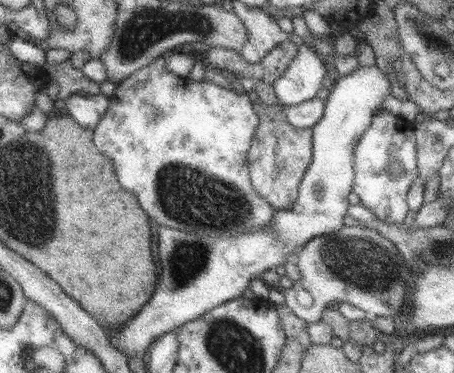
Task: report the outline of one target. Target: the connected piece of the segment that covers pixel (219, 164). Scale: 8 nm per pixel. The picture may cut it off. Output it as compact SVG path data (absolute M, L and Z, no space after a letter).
M163 55L156 62L150 63L148 67L141 68L140 71L136 71L128 79L116 84L116 89L110 96L109 109L100 124L95 128L97 147L114 160L114 164L118 168L118 176L122 180L124 188L130 190L130 192L136 192L138 198L140 198L142 208L146 208L146 212L150 212L150 216L162 226L178 228L178 230L186 230L186 232L204 232L206 236L216 237L238 236L239 234L248 234L269 228L275 222L277 209L257 191L255 186L252 186L252 180L250 180L249 150L253 146L254 135L260 126L261 118L258 116L255 103L252 103L250 96L248 96L248 91L238 93L215 82L206 80L193 81L188 77L174 74L167 67L166 57L167 55Z

